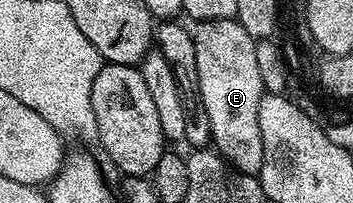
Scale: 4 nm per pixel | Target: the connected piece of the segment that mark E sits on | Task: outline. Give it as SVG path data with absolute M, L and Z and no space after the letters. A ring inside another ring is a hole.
M237 18L204 19L193 28L196 45L196 73L198 74L198 97L202 108L208 113L210 138L219 155L245 175L257 176L264 161L264 141L260 141L260 101L264 94L259 66L256 65L256 41L240 25Z

